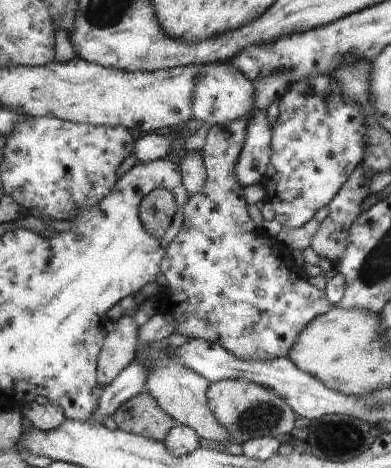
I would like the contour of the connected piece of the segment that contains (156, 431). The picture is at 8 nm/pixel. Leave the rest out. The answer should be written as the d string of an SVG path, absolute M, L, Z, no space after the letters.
M146 391L125 401L110 424L121 430L164 442L174 419L159 406L159 402Z

